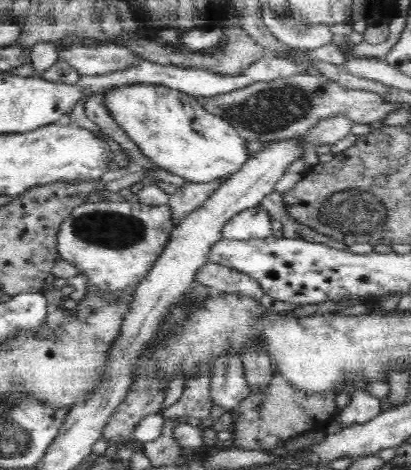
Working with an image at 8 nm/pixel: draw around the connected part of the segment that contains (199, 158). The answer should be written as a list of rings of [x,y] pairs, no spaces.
[[[152,82],[111,87],[105,105],[117,125],[156,166],[195,183],[227,179],[248,161],[246,141],[227,122],[211,114],[193,95]]]

